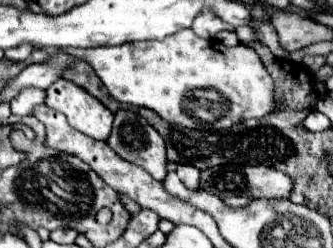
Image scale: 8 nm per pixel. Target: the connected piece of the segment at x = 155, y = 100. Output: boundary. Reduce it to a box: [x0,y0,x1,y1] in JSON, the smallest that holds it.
[48,29,276,129]

